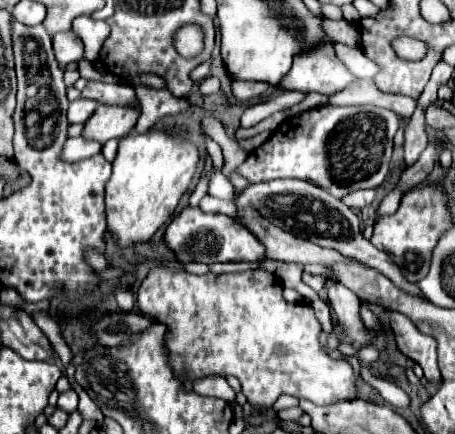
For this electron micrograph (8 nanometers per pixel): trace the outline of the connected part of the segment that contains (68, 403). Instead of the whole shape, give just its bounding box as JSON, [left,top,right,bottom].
[58,390,78,412]

